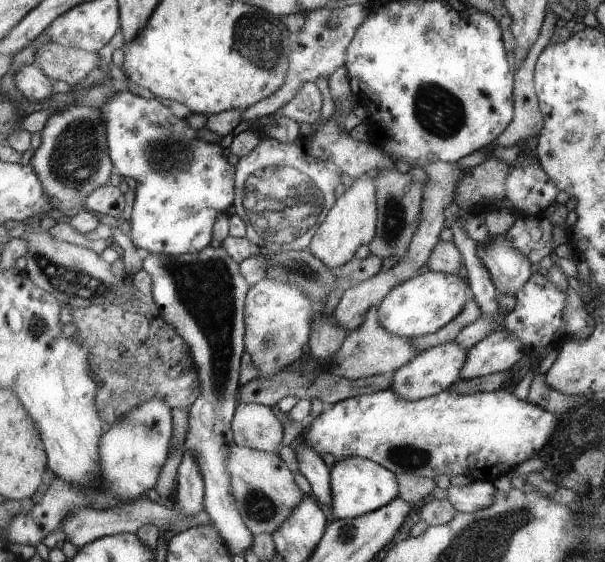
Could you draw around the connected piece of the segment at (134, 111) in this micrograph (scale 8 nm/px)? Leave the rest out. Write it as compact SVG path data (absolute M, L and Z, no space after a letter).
M117 91L100 109L114 172L138 183L127 233L134 247L147 253L176 256L196 254L211 246L214 222L220 215L230 217L228 211L234 199L234 165L226 161L224 148L220 144L208 145L206 141L200 141L196 137L198 133L185 119L176 117L157 99L146 100L128 91Z

